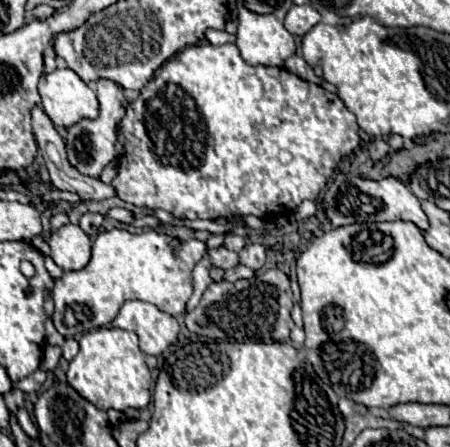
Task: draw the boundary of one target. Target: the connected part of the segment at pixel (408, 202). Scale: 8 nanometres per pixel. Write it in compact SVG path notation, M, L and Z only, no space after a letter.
M338 172L334 180L330 180L324 198L322 198L324 216L332 226L346 226L352 222L384 222L384 220L410 220L420 230L428 228L428 218L418 202L418 198L410 192L410 188L398 178L382 178L368 180L360 174L350 176L346 172Z

